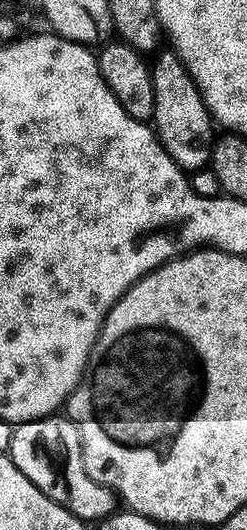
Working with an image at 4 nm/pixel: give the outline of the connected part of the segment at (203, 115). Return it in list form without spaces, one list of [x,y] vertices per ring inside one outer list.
[[[163,50],[154,61],[151,77],[157,94],[157,110],[153,127],[159,141],[165,146],[169,158],[188,174],[202,172],[211,163],[211,149],[217,139],[217,128],[211,112],[205,106],[201,90],[193,82],[183,60],[174,51]]]

